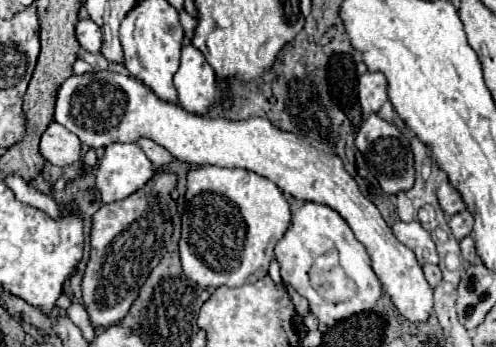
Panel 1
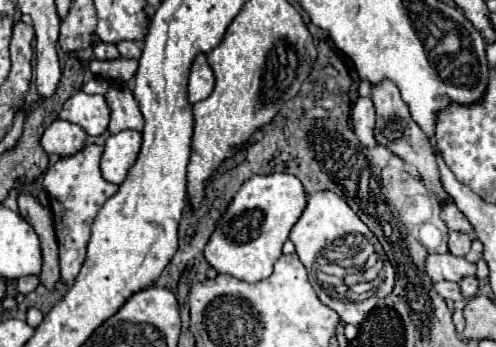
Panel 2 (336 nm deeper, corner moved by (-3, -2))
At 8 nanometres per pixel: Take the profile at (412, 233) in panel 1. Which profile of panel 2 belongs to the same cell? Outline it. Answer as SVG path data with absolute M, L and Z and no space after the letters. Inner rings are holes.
M450 252L446 254L428 254L426 256L426 274L432 282L450 280L460 282L464 276L474 276L476 264L470 264L466 258L458 258Z

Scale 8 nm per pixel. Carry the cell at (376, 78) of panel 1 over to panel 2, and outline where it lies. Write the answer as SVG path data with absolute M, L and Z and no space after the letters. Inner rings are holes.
M360 96L352 108L352 128L354 128L356 136L360 138L360 142L368 148L376 146L374 118L376 118L376 110L374 110L374 104L370 102L370 96L366 96L366 98Z

